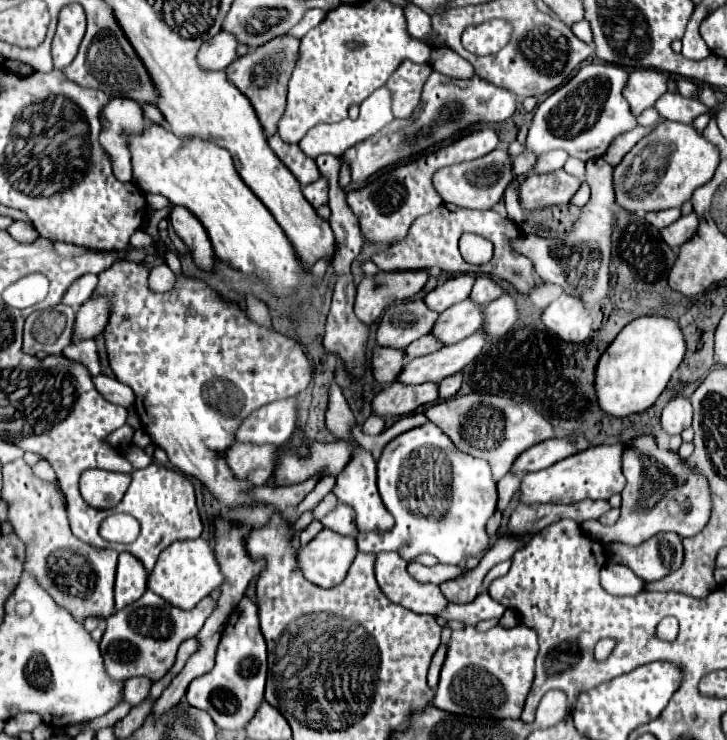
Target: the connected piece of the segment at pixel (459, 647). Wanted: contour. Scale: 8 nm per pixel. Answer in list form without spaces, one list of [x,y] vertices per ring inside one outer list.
[[[467,625],[463,631],[453,631],[433,705],[455,715],[519,719],[535,677],[537,649],[535,631],[523,625],[513,629],[497,625],[485,633]]]

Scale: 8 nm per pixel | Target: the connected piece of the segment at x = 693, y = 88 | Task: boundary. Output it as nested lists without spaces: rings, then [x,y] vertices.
[[[679,79],[679,81],[677,81],[677,87],[679,87],[679,93],[681,93],[683,97],[695,97],[697,91],[699,91],[697,83],[693,83],[693,81],[689,81],[689,79]]]

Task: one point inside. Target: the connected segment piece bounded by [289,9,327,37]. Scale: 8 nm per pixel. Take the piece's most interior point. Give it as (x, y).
(311, 19)

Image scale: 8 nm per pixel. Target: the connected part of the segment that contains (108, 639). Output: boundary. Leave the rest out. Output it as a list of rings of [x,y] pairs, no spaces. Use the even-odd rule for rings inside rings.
[[[145,591],[141,599],[133,601],[125,609],[115,611],[107,619],[107,629],[101,639],[101,655],[105,659],[107,673],[119,681],[139,675],[147,675],[153,681],[161,679],[173,667],[179,643],[195,637],[199,627],[203,625],[201,621],[205,621],[213,609],[215,601],[211,597],[199,601],[195,609],[183,611],[163,601],[159,595]]]

